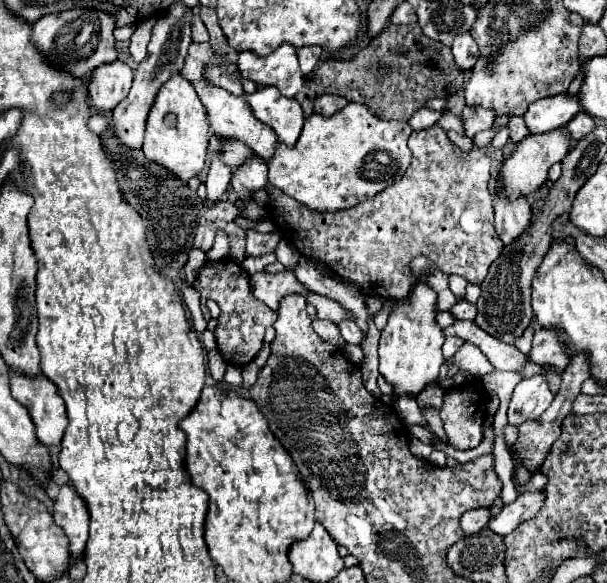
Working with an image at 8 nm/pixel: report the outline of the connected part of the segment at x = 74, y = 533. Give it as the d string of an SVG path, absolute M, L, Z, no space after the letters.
M72 486L60 488L52 516L70 540L70 564L74 564L82 556L88 540L88 510Z

